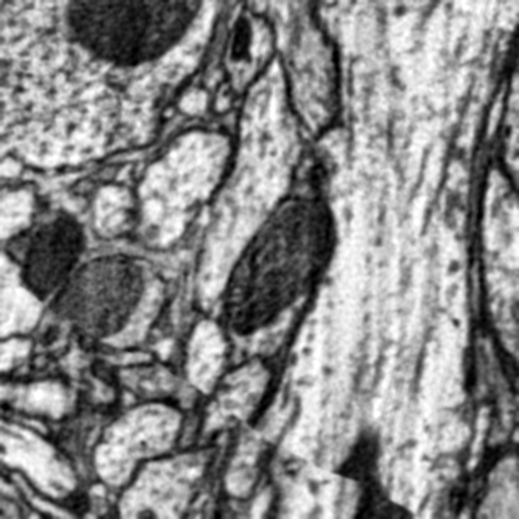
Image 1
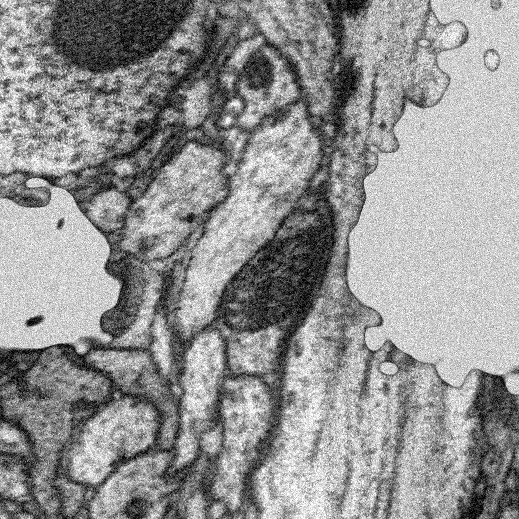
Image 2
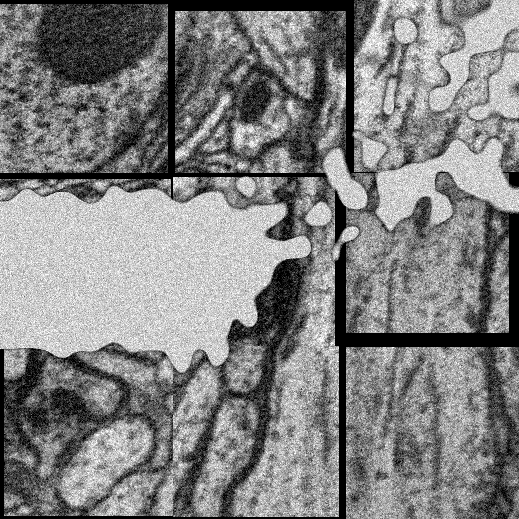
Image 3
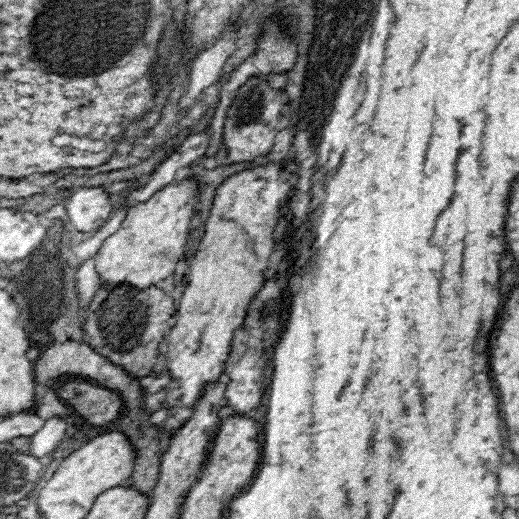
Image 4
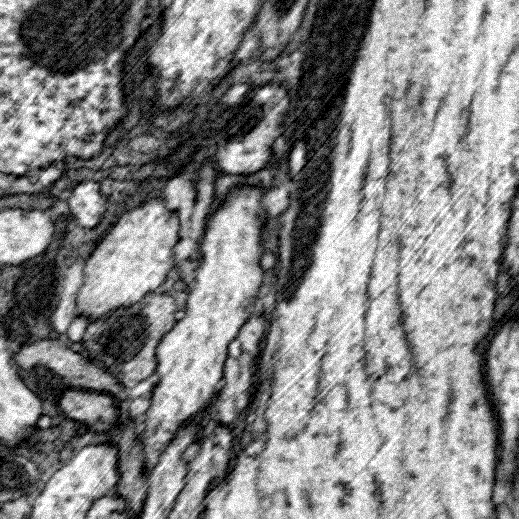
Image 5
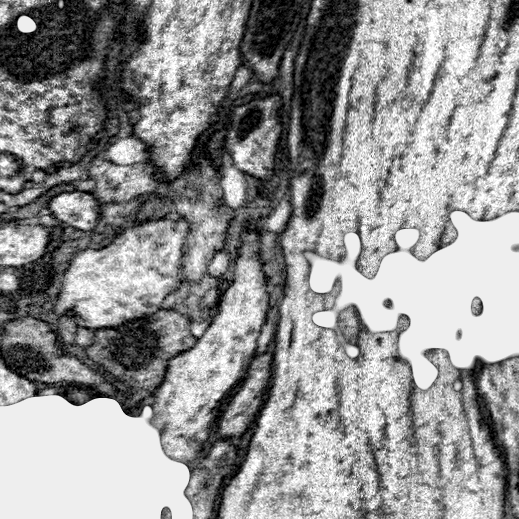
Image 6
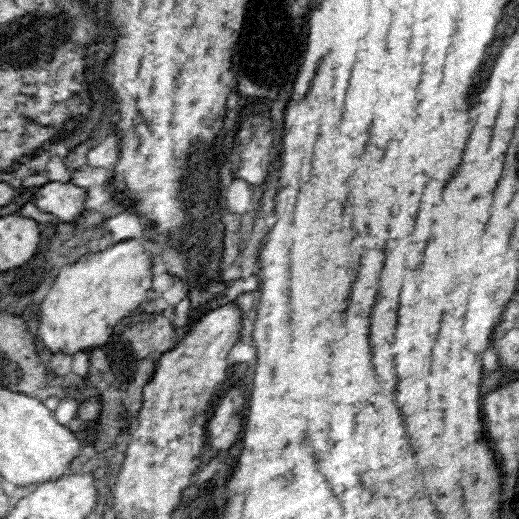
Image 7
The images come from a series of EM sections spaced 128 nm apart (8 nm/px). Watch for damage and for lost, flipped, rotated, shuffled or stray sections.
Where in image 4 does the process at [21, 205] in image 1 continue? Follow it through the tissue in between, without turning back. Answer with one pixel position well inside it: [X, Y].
[9, 235]

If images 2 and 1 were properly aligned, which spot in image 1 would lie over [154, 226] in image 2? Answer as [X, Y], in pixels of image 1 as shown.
[145, 225]

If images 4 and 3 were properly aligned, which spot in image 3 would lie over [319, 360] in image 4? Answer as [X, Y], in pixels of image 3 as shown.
[311, 358]

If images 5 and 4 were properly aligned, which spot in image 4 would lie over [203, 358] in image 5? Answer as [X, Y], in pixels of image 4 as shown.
[202, 362]

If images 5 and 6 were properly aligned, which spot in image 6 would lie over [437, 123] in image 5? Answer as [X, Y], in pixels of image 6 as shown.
[430, 144]

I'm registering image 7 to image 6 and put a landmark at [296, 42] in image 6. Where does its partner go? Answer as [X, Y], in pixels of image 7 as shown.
[294, 58]

